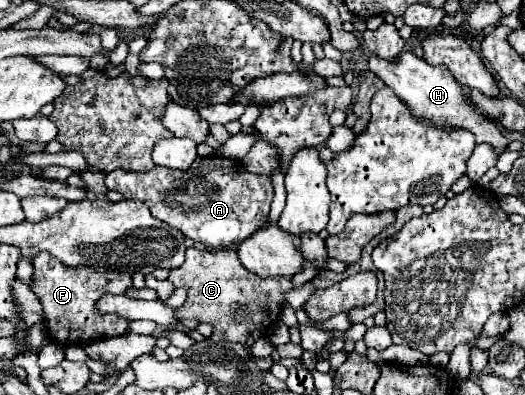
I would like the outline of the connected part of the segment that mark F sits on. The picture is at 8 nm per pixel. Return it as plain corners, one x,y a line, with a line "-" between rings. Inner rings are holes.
38,253
32,263
36,281
32,285
32,291
40,297
40,303
44,307
44,323
52,341
58,341
62,345
82,345
100,337
116,337
126,333
128,319
120,315
102,315
94,309
94,303
104,293
124,293
128,287
132,287
130,273
98,273
90,267
66,267
48,253

